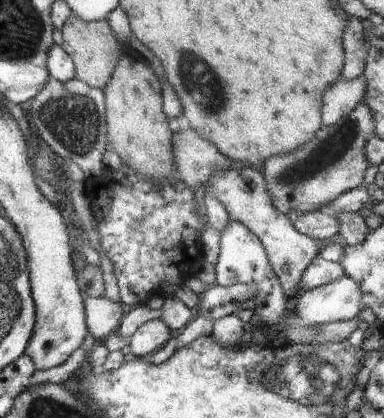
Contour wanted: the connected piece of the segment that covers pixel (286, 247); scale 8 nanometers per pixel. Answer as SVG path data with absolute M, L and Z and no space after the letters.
M254 168L227 169L225 173L217 173L206 186L207 190L210 188L217 195L217 199L225 205L232 221L243 223L247 229L251 230L251 233L254 233L262 241L271 267L278 280L281 281L283 289L286 290L287 297L292 297L295 300L300 294L298 288L303 271L309 267L311 261L319 253L316 239L299 233L293 227L293 222L288 215L276 211L275 206L271 203L263 174Z

